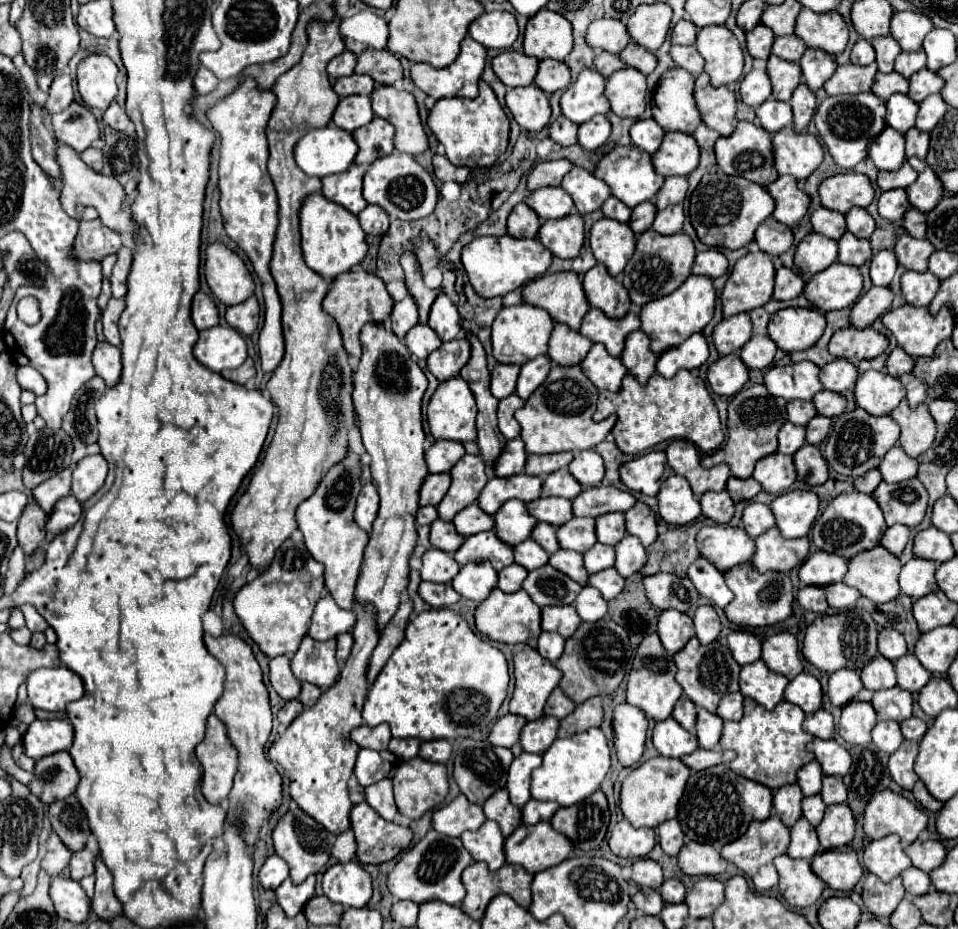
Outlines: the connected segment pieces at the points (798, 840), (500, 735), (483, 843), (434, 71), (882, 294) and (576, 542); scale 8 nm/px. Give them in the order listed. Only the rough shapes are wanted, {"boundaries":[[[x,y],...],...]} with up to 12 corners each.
{"boundaries":[[[807,818],[791,828],[791,858],[811,860],[819,852],[815,828]],[[501,716],[489,732],[493,746],[511,748],[519,742],[525,718]],[[485,820],[475,832],[461,834],[473,860],[491,872],[505,864],[497,822]],[[465,36],[445,68],[413,64],[411,78],[433,98],[477,98],[485,48]],[[873,286],[849,314],[853,328],[869,328],[893,302],[891,288]],[[593,518],[557,528],[561,548],[583,554],[597,542]]]}

